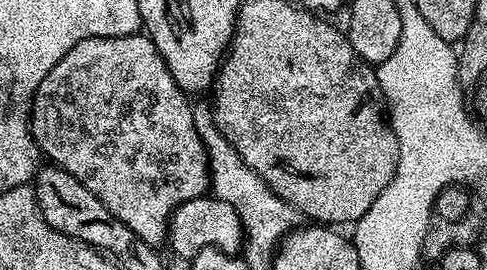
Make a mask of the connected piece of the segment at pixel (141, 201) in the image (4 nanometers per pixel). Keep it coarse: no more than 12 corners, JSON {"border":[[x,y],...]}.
{"border":[[148,34],[76,43],[33,95],[40,154],[134,239],[210,190]]}

